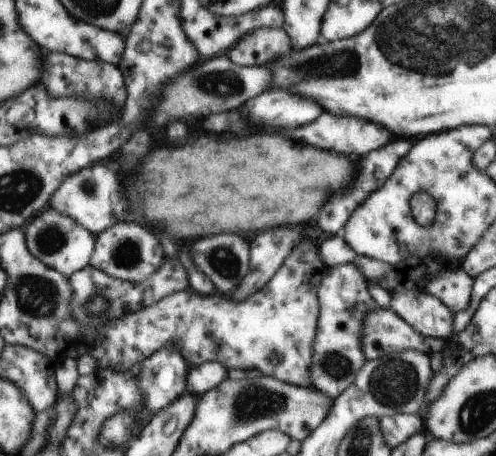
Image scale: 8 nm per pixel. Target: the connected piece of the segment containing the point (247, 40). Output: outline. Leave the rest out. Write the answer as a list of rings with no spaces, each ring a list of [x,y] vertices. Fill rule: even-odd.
[[[262,27],[242,37],[230,47],[230,59],[240,66],[264,66],[292,50],[292,41],[284,28]]]

